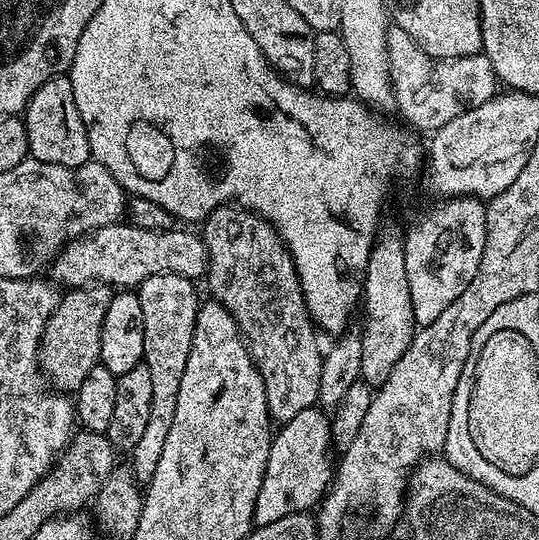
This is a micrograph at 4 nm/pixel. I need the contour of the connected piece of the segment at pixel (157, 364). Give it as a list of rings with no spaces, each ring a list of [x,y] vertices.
[[[153,274],[153,278],[145,278],[145,282],[141,282],[137,289],[141,302],[141,318],[145,322],[143,363],[149,366],[149,374],[153,378],[153,407],[149,410],[149,422],[145,425],[145,434],[141,442],[137,442],[137,446],[129,454],[129,463],[135,470],[135,479],[140,482],[153,478],[157,462],[161,458],[161,450],[165,446],[165,438],[169,438],[169,426],[173,426],[173,414],[177,410],[177,390],[181,390],[181,374],[185,374],[185,362],[189,362],[197,310],[201,303],[201,295],[199,296],[195,287],[196,281],[181,274]]]

